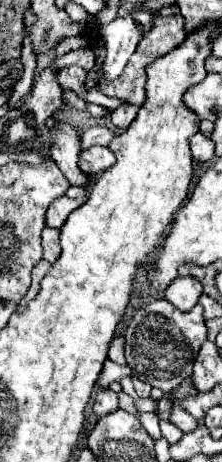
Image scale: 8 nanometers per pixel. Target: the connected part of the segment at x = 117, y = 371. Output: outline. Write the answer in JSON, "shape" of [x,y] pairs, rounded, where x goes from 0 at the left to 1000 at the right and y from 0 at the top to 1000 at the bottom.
{"shape":[[[482,777],[473,790],[464,790],[464,803],[455,803],[455,816],[446,816],[446,829],[437,833],[446,833],[446,842],[491,838],[491,829],[536,825],[563,812],[590,812],[590,803],[581,803],[572,790],[527,790],[527,786],[509,786],[509,781]]]}

